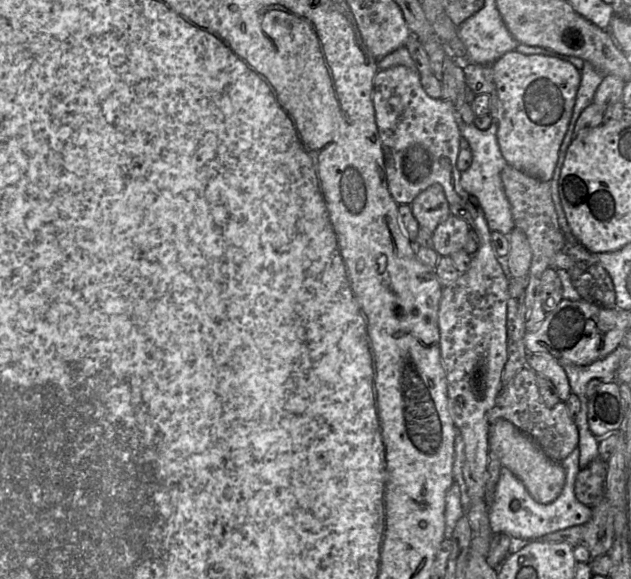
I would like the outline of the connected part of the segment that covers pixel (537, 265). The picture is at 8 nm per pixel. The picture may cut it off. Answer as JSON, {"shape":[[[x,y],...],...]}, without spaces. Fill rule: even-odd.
{"shape":[[[509,164],[503,168],[500,175],[505,195],[511,206],[514,229],[520,229],[526,235],[532,251],[528,285],[525,291],[525,326],[527,331],[534,332],[538,330],[547,315],[541,299],[541,276],[550,267],[554,255],[565,249],[566,240],[559,226],[549,181],[541,181]]]}

